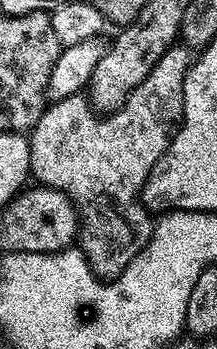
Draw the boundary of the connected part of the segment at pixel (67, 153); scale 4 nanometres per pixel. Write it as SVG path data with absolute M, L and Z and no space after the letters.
M188 47L168 48L163 58L159 58L157 65L147 74L145 81L135 86L121 108L108 114L99 114L88 95L68 96L50 103L37 125L28 133L32 179L38 185L66 192L73 199L79 217L79 247L97 276L120 276L153 236L155 220L149 209L141 205L141 187L143 182L147 182L155 162L163 158L175 125L183 115L183 82L190 63L191 52Z

